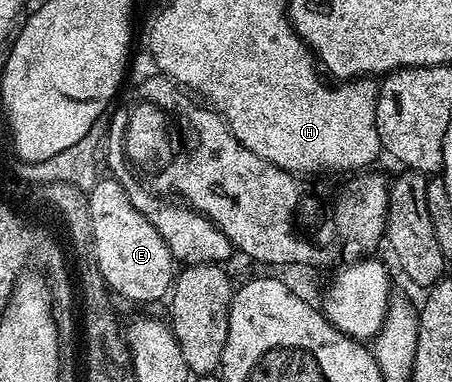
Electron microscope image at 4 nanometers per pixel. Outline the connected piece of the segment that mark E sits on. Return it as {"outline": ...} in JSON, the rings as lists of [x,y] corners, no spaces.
{"outline":[[[98,179],[88,191],[92,250],[109,289],[129,301],[157,301],[170,292],[175,280],[175,262],[163,235],[131,207],[127,191],[115,179]]]}

